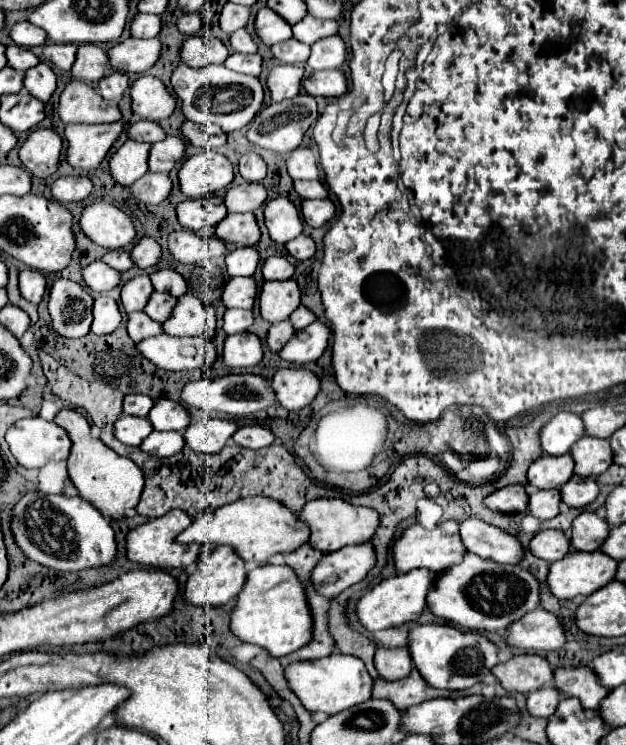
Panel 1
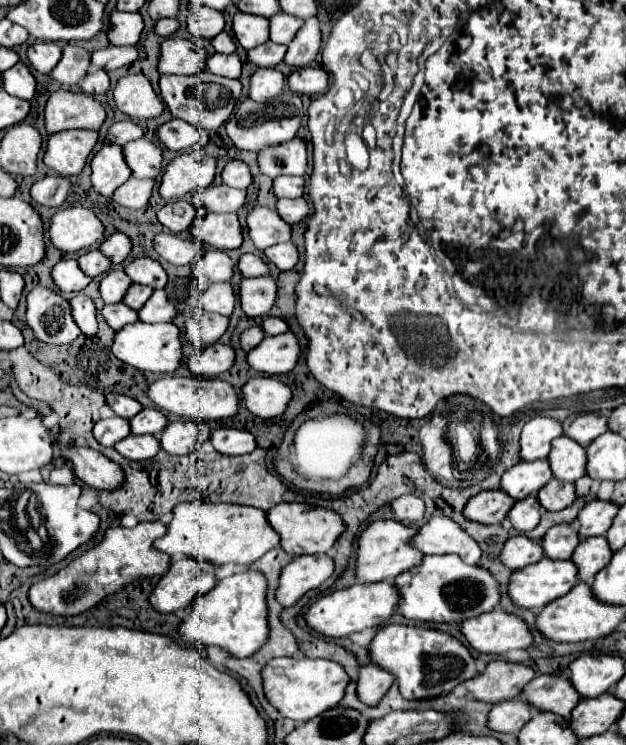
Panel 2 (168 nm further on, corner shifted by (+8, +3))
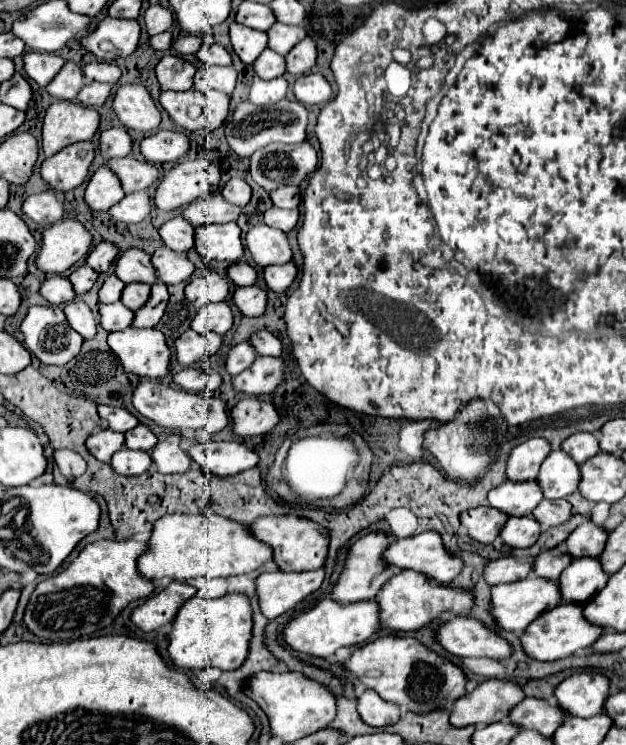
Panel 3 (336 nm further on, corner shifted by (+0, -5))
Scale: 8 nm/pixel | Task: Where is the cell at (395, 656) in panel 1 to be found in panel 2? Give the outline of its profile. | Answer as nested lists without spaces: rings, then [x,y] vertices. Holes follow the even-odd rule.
[[[366,664],[360,668],[356,694],[366,706],[378,706],[378,702],[390,690],[392,682],[394,676],[390,676],[390,672],[382,672],[382,668],[374,668],[374,664]]]

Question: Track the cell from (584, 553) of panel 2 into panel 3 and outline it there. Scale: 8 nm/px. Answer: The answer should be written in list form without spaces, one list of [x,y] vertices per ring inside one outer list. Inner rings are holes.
[[[582,556],[582,560],[572,560],[572,564],[560,576],[560,592],[564,602],[584,604],[598,590],[604,588],[610,574],[604,572],[598,558]]]

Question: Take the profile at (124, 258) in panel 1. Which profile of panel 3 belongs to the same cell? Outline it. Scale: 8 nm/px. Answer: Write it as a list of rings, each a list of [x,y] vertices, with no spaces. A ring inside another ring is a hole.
[[[84,264],[78,270],[74,270],[68,278],[74,284],[76,294],[84,294],[84,292],[88,292],[96,284],[98,276],[100,276],[100,272],[94,272],[94,268],[90,268],[88,264]]]

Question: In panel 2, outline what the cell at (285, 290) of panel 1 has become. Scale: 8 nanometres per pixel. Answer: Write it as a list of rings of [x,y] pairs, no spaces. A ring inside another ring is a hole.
[[[268,276],[240,280],[240,304],[246,316],[266,316],[276,300],[276,282]]]

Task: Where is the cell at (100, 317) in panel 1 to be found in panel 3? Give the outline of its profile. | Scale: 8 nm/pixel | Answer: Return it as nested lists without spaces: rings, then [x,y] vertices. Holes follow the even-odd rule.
[[[72,300],[64,306],[64,314],[76,332],[82,334],[82,338],[94,338],[96,336],[96,316],[94,312],[82,302],[82,300]]]

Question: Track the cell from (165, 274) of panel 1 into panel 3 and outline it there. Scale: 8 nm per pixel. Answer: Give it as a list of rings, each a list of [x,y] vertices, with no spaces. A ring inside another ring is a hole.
[[[130,248],[116,260],[116,276],[130,282],[144,282],[144,284],[158,284],[158,278],[154,276],[154,266],[150,266],[150,256],[142,250]]]

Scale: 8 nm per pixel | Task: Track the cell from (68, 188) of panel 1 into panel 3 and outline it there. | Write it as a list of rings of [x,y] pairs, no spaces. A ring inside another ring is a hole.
[[[46,190],[40,194],[28,196],[22,206],[22,212],[34,222],[42,226],[50,226],[64,216],[64,206],[54,190]]]

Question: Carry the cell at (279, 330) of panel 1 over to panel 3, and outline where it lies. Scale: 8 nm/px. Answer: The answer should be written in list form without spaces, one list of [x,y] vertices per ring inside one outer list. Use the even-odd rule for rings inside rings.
[[[240,342],[236,344],[230,354],[228,354],[228,360],[226,360],[226,370],[230,376],[236,376],[240,374],[242,370],[246,370],[256,358],[256,352],[250,348],[248,342]]]

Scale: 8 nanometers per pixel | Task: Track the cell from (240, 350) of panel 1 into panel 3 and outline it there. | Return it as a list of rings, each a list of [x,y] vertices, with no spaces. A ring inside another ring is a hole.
[[[184,368],[182,372],[178,372],[176,376],[174,376],[174,382],[180,386],[180,388],[184,388],[184,390],[188,390],[188,392],[202,392],[204,388],[206,388],[206,384],[208,384],[208,374],[204,372],[204,370],[200,370],[200,368]]]

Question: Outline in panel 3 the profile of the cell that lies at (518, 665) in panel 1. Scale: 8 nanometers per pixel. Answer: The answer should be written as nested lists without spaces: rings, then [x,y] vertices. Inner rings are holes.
[[[484,680],[474,692],[458,698],[452,706],[450,722],[458,728],[468,724],[506,722],[510,708],[524,698],[524,690],[512,680]]]

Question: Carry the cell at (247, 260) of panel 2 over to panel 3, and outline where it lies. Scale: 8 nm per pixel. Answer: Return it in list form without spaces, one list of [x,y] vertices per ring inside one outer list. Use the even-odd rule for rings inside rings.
[[[234,262],[230,268],[228,268],[228,278],[236,284],[236,286],[252,286],[256,284],[256,268],[250,266],[248,262]]]

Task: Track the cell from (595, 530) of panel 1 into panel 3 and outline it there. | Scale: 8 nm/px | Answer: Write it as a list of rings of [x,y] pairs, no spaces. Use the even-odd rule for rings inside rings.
[[[556,546],[534,558],[534,572],[536,572],[536,576],[548,578],[548,580],[558,580],[558,576],[564,572],[564,568],[570,562],[572,560],[570,560],[570,556],[566,556],[566,548]]]

